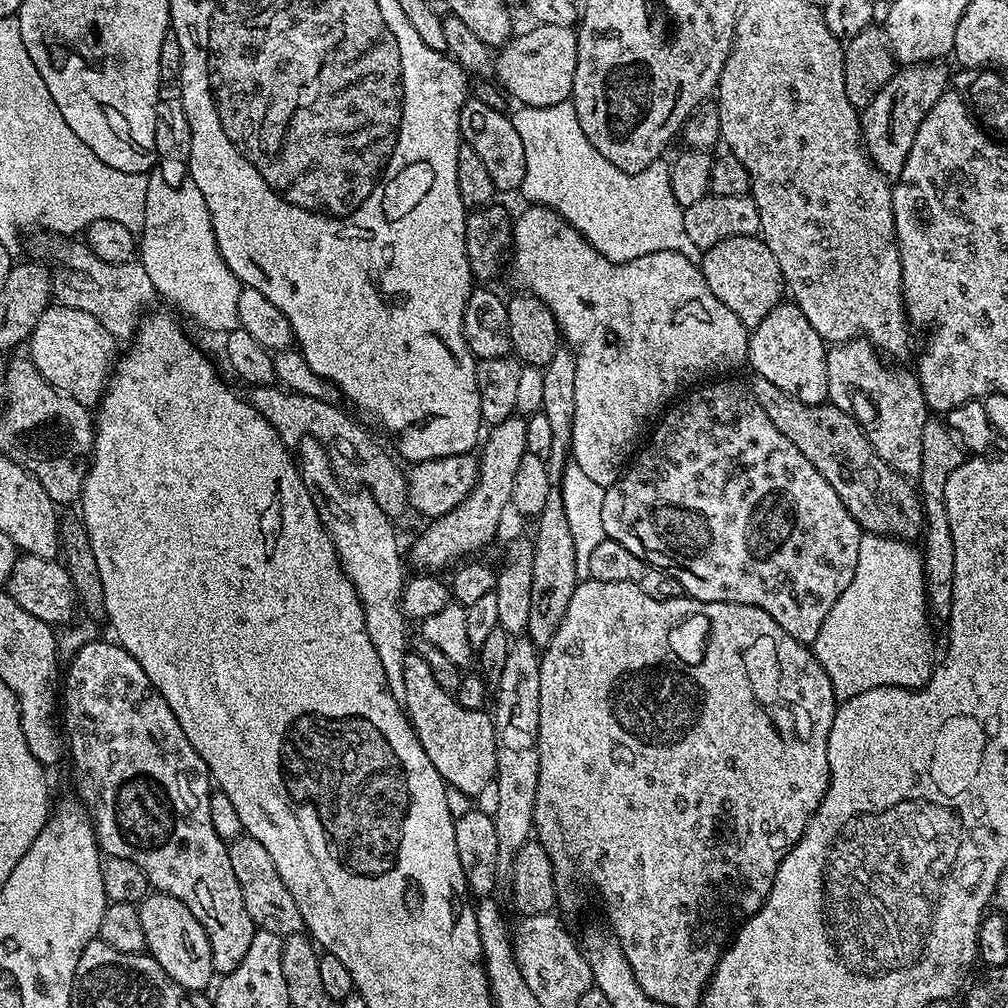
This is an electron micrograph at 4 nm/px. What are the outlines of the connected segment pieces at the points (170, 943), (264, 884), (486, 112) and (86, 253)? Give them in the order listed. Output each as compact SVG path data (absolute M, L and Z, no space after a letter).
M153 891L140 901L140 921L142 922L142 934L146 934L144 943L147 955L153 956L189 994L200 994L208 983L214 980L212 959L210 958L210 938L206 938L206 930L202 930L202 922L178 902L178 898L166 895L165 892Z
M245 834L228 844L228 853L234 878L238 878L238 887L242 889L242 902L246 902L246 911L257 929L273 932L281 938L304 932L304 919L298 910L298 902L294 902L294 894L286 890L286 882L282 882L282 874L278 874L278 866L274 866L274 858L270 858L266 846Z
M469 98L458 110L460 139L478 154L478 159L486 165L490 173L490 182L494 182L497 193L519 193L526 175L525 147L522 146L521 135L512 125L511 115L505 114L499 108L486 106L486 102L478 102Z
M43 230L33 231L29 236L32 236L26 240L26 248L28 244L28 252L32 255L29 257L36 262L47 262L52 267L52 300L70 306L70 310L82 310L98 318L98 322L102 322L117 341L131 341L136 325L153 307L152 300L157 299L154 282L150 282L146 270L135 259L121 264L102 262L102 258L88 249L87 243L80 241L79 244L76 241L79 239L72 236Z

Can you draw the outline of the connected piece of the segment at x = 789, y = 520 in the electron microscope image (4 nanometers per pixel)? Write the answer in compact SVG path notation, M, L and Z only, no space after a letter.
M720 378L689 391L659 417L658 423L660 425L656 429L651 429L652 441L639 449L635 459L623 469L620 479L604 489L602 530L605 537L614 542L622 542L622 546L626 546L630 554L638 554L638 558L669 572L693 600L701 600L707 604L734 602L758 606L766 610L766 614L770 614L770 618L774 618L774 622L778 622L778 626L782 626L782 630L786 630L790 638L811 646L818 638L818 630L822 630L822 622L826 622L826 614L830 614L830 609L834 607L834 602L838 602L842 590L850 586L854 570L858 570L858 546L862 529L858 522L854 522L850 510L842 506L842 498L834 494L834 486L830 486L830 482L826 482L826 478L822 478L822 474L814 470L812 463L806 459L806 454L802 454L802 450L798 450L798 446L794 446L790 438L785 438L774 427L774 422L770 422L770 418L766 418L762 406L758 406L751 391L745 385L743 388L740 384L731 384L728 378Z

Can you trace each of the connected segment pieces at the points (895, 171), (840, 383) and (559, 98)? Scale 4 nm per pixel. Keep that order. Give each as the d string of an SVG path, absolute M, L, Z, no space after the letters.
M929 62L927 64L909 64L901 67L896 75L878 90L874 102L866 106L860 112L860 139L864 151L872 159L873 164L889 178L895 178L902 174L902 166L906 166L906 154L910 154L910 146L914 146L914 134L918 134L918 126L922 126L922 118L930 114L930 106L942 98L944 92L949 91L948 72L945 65L940 62Z
M857 338L844 344L833 344L828 348L826 358L826 382L828 400L843 412L852 412L852 391L857 388L864 396L872 399L876 413L866 420L866 431L870 446L898 474L909 478L919 477L922 470L922 429L930 415L926 398L920 389L920 380L915 371L900 368L895 372L883 364L881 353L871 340Z
M536 24L535 26L532 26L532 29L529 30L529 32L524 32L521 34L513 35L512 39L508 41L507 44L503 45L495 53L494 56L494 80L497 85L509 97L512 96L517 101L515 102L517 105L520 106L526 106L526 107L546 107L546 106L554 106L555 103L562 103L564 101L567 101L569 97L572 95L572 87L574 86L574 66L578 62L578 42L576 41L576 33L573 31L572 28L567 28L566 26L552 26L552 25L540 25Z

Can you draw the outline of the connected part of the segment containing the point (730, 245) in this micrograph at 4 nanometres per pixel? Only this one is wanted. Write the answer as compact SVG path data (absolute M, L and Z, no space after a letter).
M759 235L735 236L726 238L714 246L703 249L703 256L698 265L700 273L710 286L710 294L727 306L749 330L756 328L778 306L786 296L784 275L778 266L778 258L770 254Z

